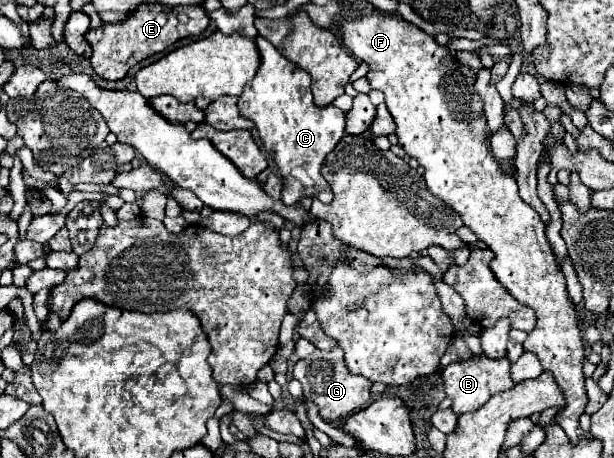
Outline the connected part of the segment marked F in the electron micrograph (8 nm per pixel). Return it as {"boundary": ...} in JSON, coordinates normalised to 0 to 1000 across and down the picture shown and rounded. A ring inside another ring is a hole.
{"boundary":[[[601,35],[601,39],[559,39],[555,44],[559,92],[568,114],[601,140],[601,179],[604,192],[614,192],[627,205],[627,227],[647,271],[647,297],[653,301],[653,323],[663,332],[666,345],[676,345],[692,367],[692,397],[695,410],[731,445],[751,476],[754,489],[764,493],[780,524],[787,524],[803,550],[806,563],[800,568],[800,590],[813,620],[849,664],[858,664],[875,686],[875,712],[858,729],[852,760],[868,769],[888,808],[894,808],[920,865],[920,886],[910,891],[904,904],[904,921],[923,943],[927,965],[943,965],[943,908],[953,900],[956,886],[956,852],[953,852],[953,821],[950,821],[950,786],[953,786],[953,755],[946,738],[946,694],[936,664],[927,651],[920,603],[907,576],[907,563],[888,520],[888,485],[878,467],[849,437],[845,406],[839,384],[822,380],[800,328],[800,293],[793,293],[793,275],[787,275],[787,227],[774,205],[774,166],[764,157],[761,144],[748,144],[741,131],[728,127],[728,109],[715,100],[705,79],[692,74],[676,52],[640,39],[640,35]]]}

